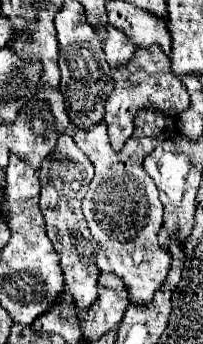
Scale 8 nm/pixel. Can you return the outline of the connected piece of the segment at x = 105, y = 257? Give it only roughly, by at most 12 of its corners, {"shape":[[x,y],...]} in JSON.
{"shape":[[154,108],[136,114],[120,152],[106,122],[74,128],[96,168],[82,212],[100,272],[150,302],[172,254],[142,162],[178,132]]}

